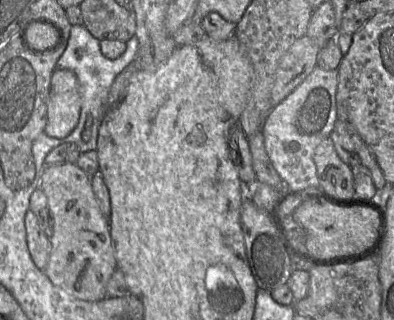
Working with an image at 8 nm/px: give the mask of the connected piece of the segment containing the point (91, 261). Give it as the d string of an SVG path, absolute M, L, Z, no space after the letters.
M72 163L45 166L40 179L40 188L47 197L52 221L52 235L49 237L51 252L43 272L55 286L77 299L94 302L106 298L107 283L117 269L117 261L109 222L103 215L94 195L91 177Z

